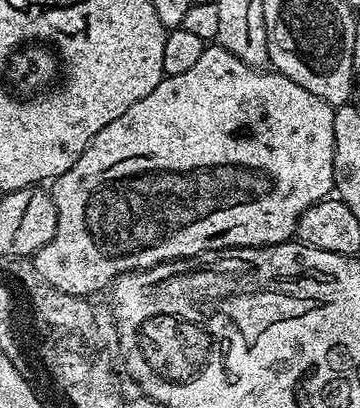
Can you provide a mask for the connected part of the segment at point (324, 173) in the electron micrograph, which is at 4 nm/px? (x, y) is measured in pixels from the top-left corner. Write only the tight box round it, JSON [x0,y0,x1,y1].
[31,44,335,299]

